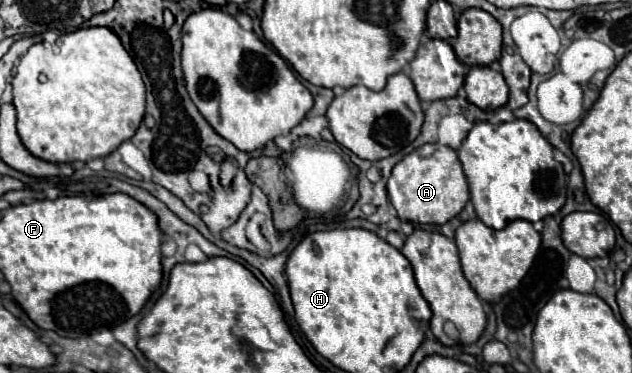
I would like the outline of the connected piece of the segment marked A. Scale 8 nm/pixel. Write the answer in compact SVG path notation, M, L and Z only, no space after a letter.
M425 143L405 155L391 171L387 193L399 219L433 225L447 223L469 201L469 187L457 151L439 143Z

